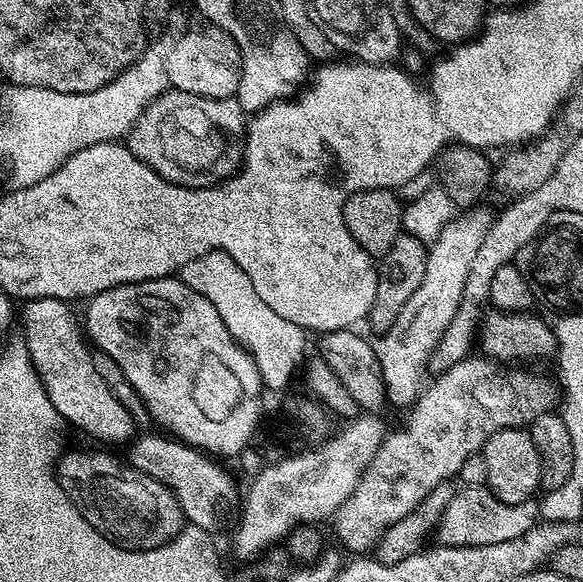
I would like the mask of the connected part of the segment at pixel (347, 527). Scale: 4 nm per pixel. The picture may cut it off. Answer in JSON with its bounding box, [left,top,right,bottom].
[333,357,561,551]

